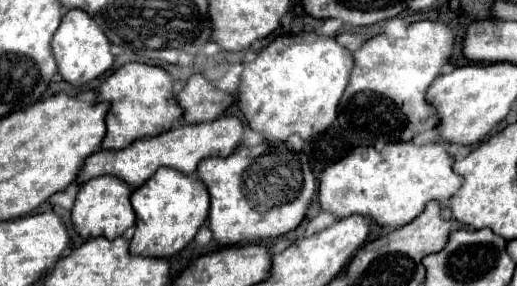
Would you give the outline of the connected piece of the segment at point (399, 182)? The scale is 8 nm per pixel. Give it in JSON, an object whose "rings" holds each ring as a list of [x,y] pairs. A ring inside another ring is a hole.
{"rings":[[[444,141],[426,145],[390,143],[382,151],[356,147],[322,171],[318,187],[320,205],[340,219],[358,213],[370,215],[382,227],[402,227],[414,221],[428,201],[448,201],[462,187],[462,179],[452,169],[454,157],[448,147]]]}

